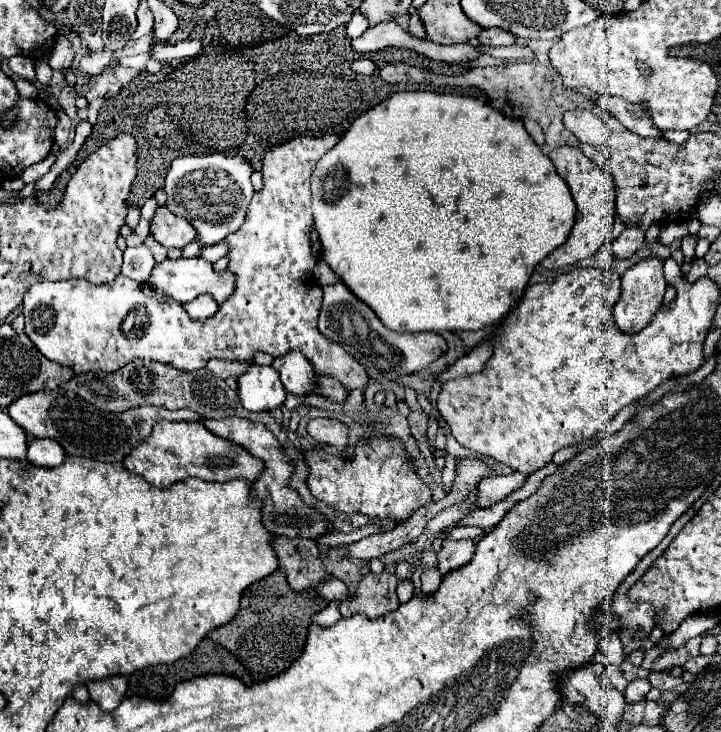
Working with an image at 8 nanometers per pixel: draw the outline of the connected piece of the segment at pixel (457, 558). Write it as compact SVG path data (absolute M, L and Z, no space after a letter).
M473 540L443 542L443 550L437 554L441 578L445 578L445 574L449 574L449 572L455 572L455 570L467 566L473 558L473 552L475 552Z

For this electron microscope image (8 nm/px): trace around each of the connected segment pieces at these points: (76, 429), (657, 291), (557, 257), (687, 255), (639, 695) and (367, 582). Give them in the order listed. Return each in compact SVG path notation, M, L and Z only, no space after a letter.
M39 390L27 396L21 396L9 406L9 416L27 430L29 436L37 438L55 438L65 444L67 454L85 456L99 462L121 462L135 444L147 438L157 422L197 422L201 420L195 412L187 410L167 410L161 406L139 406L121 414L105 414L95 406L87 404L69 390Z
M655 254L639 260L621 276L621 298L617 300L617 306L615 306L615 324L627 334L633 334L645 328L651 322L653 312L657 312L657 308L663 304L665 288L667 288L667 282L663 276L663 260Z
M567 144L557 146L555 150L549 152L549 158L555 164L559 176L563 176L563 180L569 184L573 200L577 204L577 220L567 242L561 244L557 250L553 250L541 262L545 268L555 270L555 268L563 268L563 266L569 266L583 258L593 256L599 250L599 246L607 240L613 228L613 220L615 220L615 188L613 188L611 176L603 172L603 168L599 168L587 156L583 156L583 152L577 146L567 146Z
M689 234L687 237L682 239L681 249L684 255L684 266L681 267L683 274L688 274L691 269L691 263L695 256L695 246L698 241L696 234Z
M643 678L643 680L633 680L633 682L629 682L629 686L627 686L627 690L625 690L625 700L627 700L627 704L635 704L635 702L641 702L641 700L645 700L645 696L647 696L647 692L651 690L651 684Z
M391 572L367 574L359 582L355 594L345 598L339 604L339 612L343 618L355 616L355 614L365 614L367 618L375 620L399 606L395 588L397 588L395 574L391 574Z

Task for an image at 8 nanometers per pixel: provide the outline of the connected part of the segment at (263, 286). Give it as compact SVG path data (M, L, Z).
M299 136L279 146L273 146L263 156L263 188L253 194L253 200L247 208L243 226L225 238L229 250L229 270L235 276L235 288L231 296L219 304L219 310L207 320L191 320L181 302L171 298L160 298L144 283L135 282L119 274L113 282L95 286L87 280L63 280L63 282L37 282L33 284L23 298L23 316L25 316L25 334L37 346L37 350L67 368L75 374L85 372L117 372L135 358L145 358L153 362L171 364L177 370L199 370L205 368L209 360L227 360L227 362L251 362L257 352L271 354L273 358L283 356L291 350L299 350L313 366L317 376L333 376L347 390L365 388L367 372L357 364L349 352L345 352L337 342L327 338L317 328L317 318L321 310L323 290L315 280L305 280L305 274L311 274L321 248L315 236L311 220L311 190L309 178L315 170L317 160L337 144L339 136Z

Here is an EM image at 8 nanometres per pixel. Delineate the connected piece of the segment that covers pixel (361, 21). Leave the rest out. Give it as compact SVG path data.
M355 12L353 16L351 16L351 20L347 22L347 26L345 26L345 32L347 32L347 36L349 38L357 38L357 36L361 36L365 30L367 30L367 20L359 14L359 12Z

